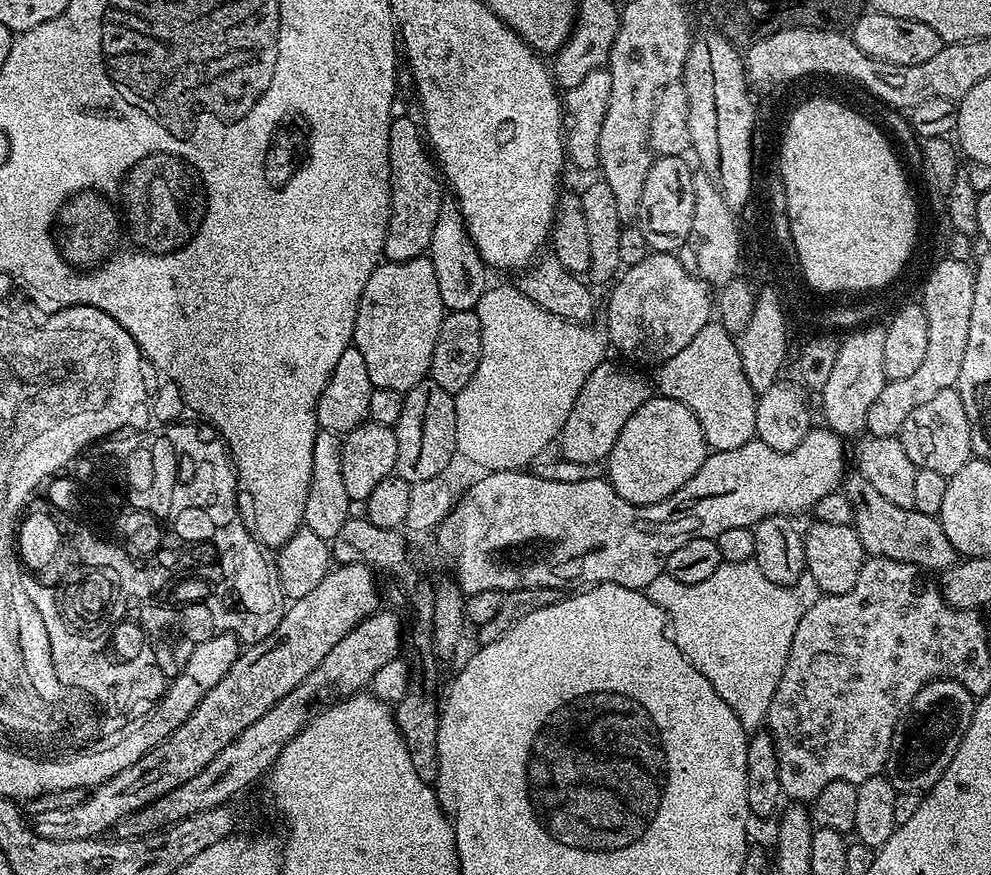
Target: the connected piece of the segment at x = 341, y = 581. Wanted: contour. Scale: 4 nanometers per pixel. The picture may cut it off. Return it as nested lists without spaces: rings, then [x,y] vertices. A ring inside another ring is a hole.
[[[341,564],[333,567],[322,578],[322,583],[310,594],[291,601],[284,610],[278,630],[262,642],[247,645],[239,658],[226,670],[222,682],[214,686],[198,702],[194,714],[174,730],[154,750],[150,750],[134,766],[126,766],[122,774],[114,774],[106,782],[88,792],[86,802],[78,806],[66,806],[58,810],[42,810],[31,813],[30,825],[38,838],[51,840],[91,840],[120,823],[134,810],[142,810],[150,802],[170,794],[182,782],[190,782],[202,766],[214,762],[246,726],[258,722],[270,706],[274,706],[290,690],[294,690],[330,654],[330,649],[363,620],[381,607],[376,593],[373,569],[366,564]]]

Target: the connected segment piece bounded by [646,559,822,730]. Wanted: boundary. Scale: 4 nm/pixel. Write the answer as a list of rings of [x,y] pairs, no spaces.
[[[750,559],[746,562],[734,562],[733,564],[722,563],[718,566],[718,570],[714,570],[714,574],[710,574],[710,578],[693,584],[678,582],[674,577],[667,574],[659,576],[654,578],[654,582],[650,582],[646,594],[664,611],[667,623],[670,625],[670,635],[682,650],[682,654],[704,675],[706,682],[710,682],[710,686],[714,686],[714,690],[718,690],[718,698],[722,698],[726,702],[726,706],[730,706],[730,710],[734,710],[738,722],[742,722],[745,730],[759,729],[768,719],[774,690],[782,678],[782,670],[786,666],[786,658],[790,654],[790,642],[794,642],[794,630],[798,630],[798,622],[802,622],[802,614],[806,614],[806,610],[810,610],[810,606],[814,606],[814,602],[820,599],[822,595],[820,588],[814,582],[814,578],[805,574],[797,578],[795,584],[791,586],[775,584],[770,582],[770,578],[766,578],[766,574],[762,574],[762,570],[758,570],[755,559]]]

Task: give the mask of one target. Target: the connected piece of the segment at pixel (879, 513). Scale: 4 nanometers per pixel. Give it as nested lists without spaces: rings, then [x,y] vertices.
[[[859,470],[845,475],[842,490],[852,507],[851,525],[858,538],[862,538],[862,546],[869,557],[894,558],[894,562],[910,562],[921,570],[943,570],[958,563],[958,554],[954,546],[950,546],[950,538],[946,538],[937,517],[917,512],[915,508],[894,506],[894,502],[882,498],[882,494],[862,478]]]

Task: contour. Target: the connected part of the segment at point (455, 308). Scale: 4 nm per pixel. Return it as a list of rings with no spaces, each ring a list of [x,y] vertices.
[[[441,199],[438,222],[434,222],[434,235],[430,238],[426,255],[434,262],[434,274],[438,277],[438,294],[442,294],[445,309],[448,312],[473,311],[489,283],[490,272],[466,230],[455,199]]]

